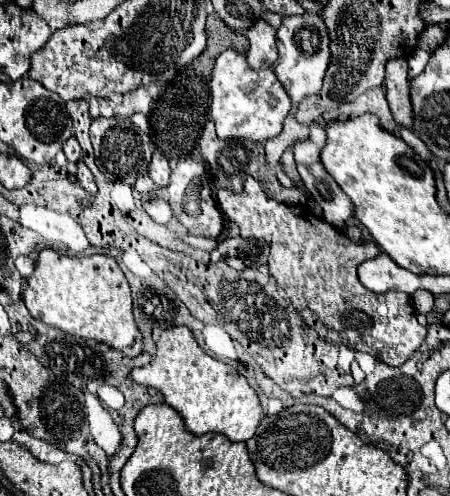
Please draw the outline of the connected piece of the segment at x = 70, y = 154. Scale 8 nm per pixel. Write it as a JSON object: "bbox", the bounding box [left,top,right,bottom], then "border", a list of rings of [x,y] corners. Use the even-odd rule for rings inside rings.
{"bbox":[63,138,81,162],"border":[[[69,138],[65,142],[65,146],[63,146],[63,152],[65,152],[65,156],[67,156],[69,162],[77,162],[81,158],[81,146],[79,146],[77,138]]]}

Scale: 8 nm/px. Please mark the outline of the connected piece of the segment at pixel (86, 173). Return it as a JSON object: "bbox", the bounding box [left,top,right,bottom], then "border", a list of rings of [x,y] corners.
{"bbox":[77,160,97,194],"border":[[[83,160],[77,162],[77,180],[79,184],[89,192],[89,194],[95,194],[97,192],[97,184],[95,184],[95,178],[91,174],[91,170],[85,166]]]}

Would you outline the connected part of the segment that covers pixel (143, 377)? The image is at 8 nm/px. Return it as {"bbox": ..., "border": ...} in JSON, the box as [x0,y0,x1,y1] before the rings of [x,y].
{"bbox":[131,326,261,442],"border":[[[187,326],[153,330],[153,340],[157,344],[155,358],[147,366],[133,368],[131,376],[139,384],[161,390],[165,404],[173,406],[183,416],[187,430],[197,436],[219,432],[231,442],[245,442],[255,434],[261,420],[261,404],[243,374],[207,356]]]}

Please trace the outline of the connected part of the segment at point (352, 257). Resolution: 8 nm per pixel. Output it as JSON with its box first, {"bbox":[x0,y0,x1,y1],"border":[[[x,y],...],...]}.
{"bbox":[217,176,427,366],"border":[[[253,176],[245,178],[243,190],[239,194],[235,194],[229,188],[219,188],[217,200],[219,200],[219,208],[223,210],[223,214],[231,222],[237,224],[239,234],[243,238],[259,238],[269,244],[269,248],[271,248],[269,270],[275,276],[279,288],[283,288],[289,298],[293,298],[297,302],[305,302],[311,310],[315,310],[319,314],[319,318],[327,324],[327,328],[339,334],[341,344],[345,344],[353,350],[359,350],[359,352],[367,352],[389,366],[401,366],[421,346],[421,342],[427,336],[427,328],[419,326],[411,298],[401,292],[385,292],[385,294],[369,292],[357,278],[357,266],[361,262],[381,254],[377,244],[373,244],[373,242],[355,244],[345,234],[341,234],[337,228],[333,228],[331,224],[323,222],[321,218],[315,218],[315,214],[307,206],[297,206],[297,204],[289,206],[289,204],[269,198],[263,192],[261,184],[257,180],[253,180]]]}

